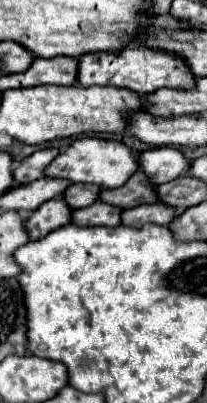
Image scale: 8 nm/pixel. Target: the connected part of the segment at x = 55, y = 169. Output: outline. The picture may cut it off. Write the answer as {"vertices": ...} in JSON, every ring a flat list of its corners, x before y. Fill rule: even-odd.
{"vertices":[[78,138,64,152,60,152,48,166,44,176,48,178,64,178,68,182,80,184,98,184,100,188,118,188,122,186,138,168,138,160,128,146,114,140,100,138]]}

